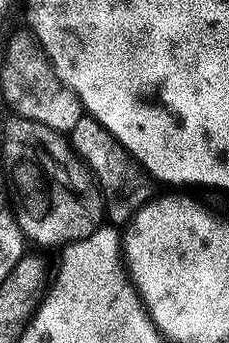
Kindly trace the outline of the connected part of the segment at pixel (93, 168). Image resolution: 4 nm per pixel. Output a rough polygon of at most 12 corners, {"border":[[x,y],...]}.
{"border":[[84,113],[70,147],[102,193],[105,218],[129,224],[152,198],[142,166]]}

